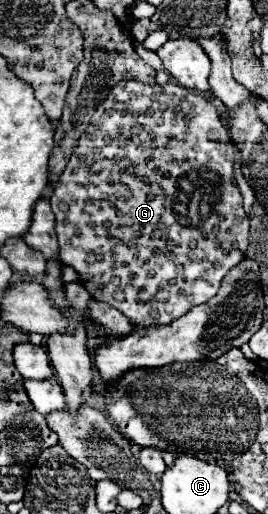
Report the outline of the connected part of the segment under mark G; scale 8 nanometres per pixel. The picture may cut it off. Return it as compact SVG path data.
M121 80L121 84L115 84L109 96L97 106L89 128L81 136L65 172L61 174L61 180L55 188L57 192L53 192L51 196L51 208L55 214L55 232L59 240L59 260L75 268L75 272L81 278L81 284L85 284L87 292L95 300L105 302L117 308L119 312L123 312L135 324L135 328L173 322L175 318L183 316L183 312L189 312L189 308L211 300L221 288L223 276L245 258L245 252L251 244L249 218L243 212L243 204L241 204L243 198L235 182L233 164L235 164L235 148L231 144L231 138L221 122L217 108L201 92L187 90L173 82L159 86L137 80Z

